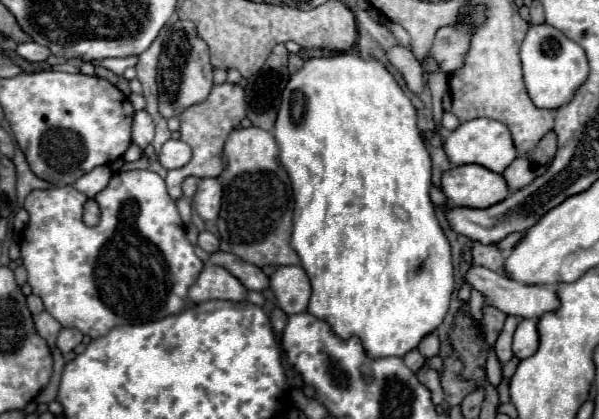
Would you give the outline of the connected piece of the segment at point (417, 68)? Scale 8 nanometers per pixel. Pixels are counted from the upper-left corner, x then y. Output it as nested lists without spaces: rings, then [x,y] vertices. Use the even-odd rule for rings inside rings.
[[[395,45],[395,47],[387,49],[387,59],[403,75],[407,87],[413,93],[421,93],[421,89],[425,87],[425,71],[423,71],[421,63],[415,59],[415,55],[409,49]]]

